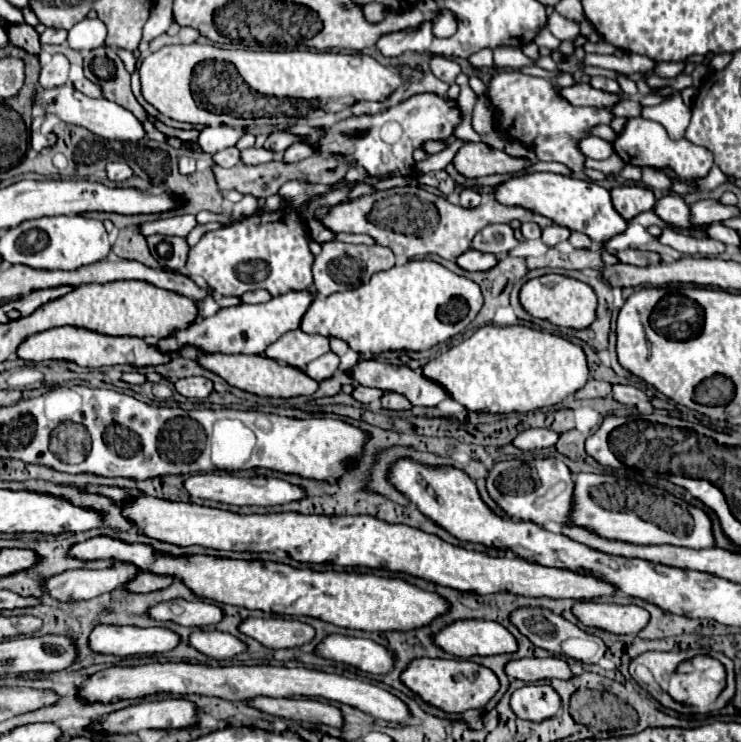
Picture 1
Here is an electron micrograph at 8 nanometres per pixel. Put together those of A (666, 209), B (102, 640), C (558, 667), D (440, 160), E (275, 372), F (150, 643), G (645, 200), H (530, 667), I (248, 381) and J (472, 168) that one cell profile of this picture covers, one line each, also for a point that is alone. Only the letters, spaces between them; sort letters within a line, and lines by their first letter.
A
B F
C H
D
E I
G
J

